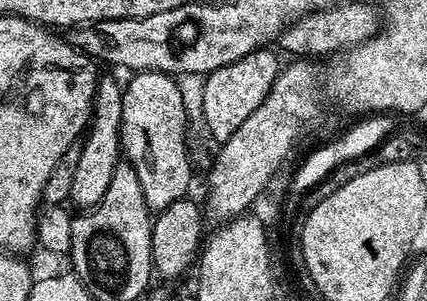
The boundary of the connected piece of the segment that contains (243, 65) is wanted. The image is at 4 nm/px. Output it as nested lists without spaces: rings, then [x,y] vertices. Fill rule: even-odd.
[[[269,47],[258,48],[228,66],[220,66],[220,70],[205,77],[206,85],[202,88],[202,120],[206,123],[207,130],[215,136],[215,141],[232,138],[236,129],[252,115],[252,110],[256,110],[256,106],[260,106],[260,102],[268,98],[268,90],[272,90],[280,71],[279,53],[270,51],[274,50]]]

